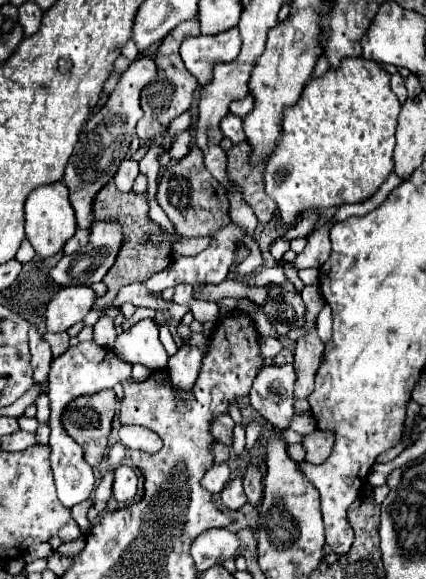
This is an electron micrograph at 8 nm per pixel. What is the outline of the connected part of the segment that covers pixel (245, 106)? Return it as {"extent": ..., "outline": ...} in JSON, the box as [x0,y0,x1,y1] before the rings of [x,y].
{"extent":[231,95,253,117],"outline":[[[247,95],[247,97],[241,99],[241,101],[233,101],[233,103],[231,103],[231,113],[241,115],[241,117],[245,117],[251,109],[253,109],[253,97],[251,97],[251,95]]]}

